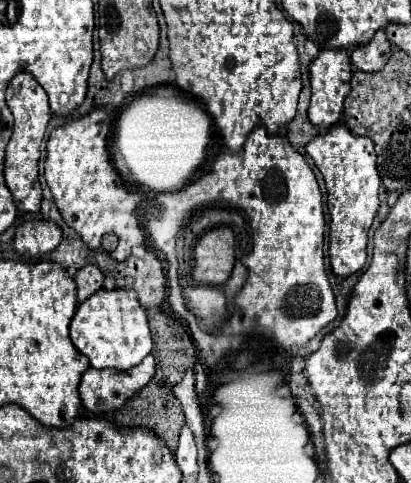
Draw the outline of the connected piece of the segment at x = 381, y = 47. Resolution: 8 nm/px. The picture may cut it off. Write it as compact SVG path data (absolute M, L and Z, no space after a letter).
M384 29L376 31L370 43L356 45L352 49L352 65L360 71L380 71L388 61L392 45L384 33Z

